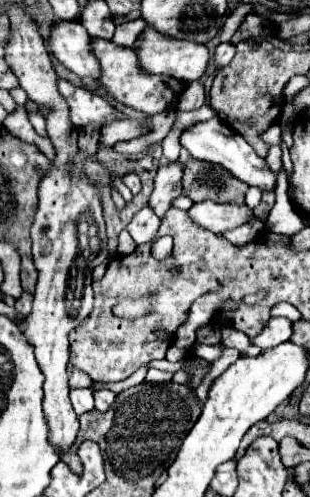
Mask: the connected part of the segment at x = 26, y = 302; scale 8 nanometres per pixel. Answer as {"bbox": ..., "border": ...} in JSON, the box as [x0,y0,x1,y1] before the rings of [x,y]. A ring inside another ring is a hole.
{"bbox":[16,292,32,318],"border":[[[24,292],[22,294],[22,298],[20,300],[16,300],[16,312],[22,316],[22,318],[26,318],[30,312],[32,312],[32,294],[28,294],[28,292]]]}

